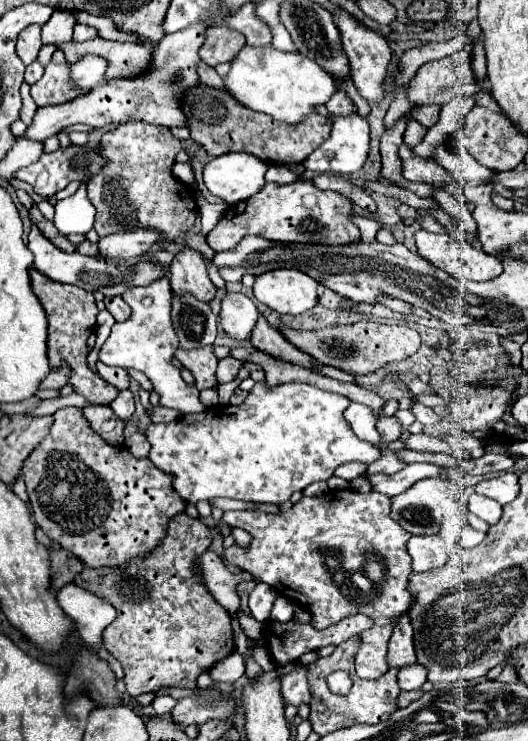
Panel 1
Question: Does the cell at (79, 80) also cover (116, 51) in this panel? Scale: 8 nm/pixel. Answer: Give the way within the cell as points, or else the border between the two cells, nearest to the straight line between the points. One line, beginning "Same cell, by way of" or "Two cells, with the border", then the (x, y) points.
Two cells, with the border (71, 65), (77, 64), (87, 55), (102, 57), (105, 63), (107, 63), (104, 81)

